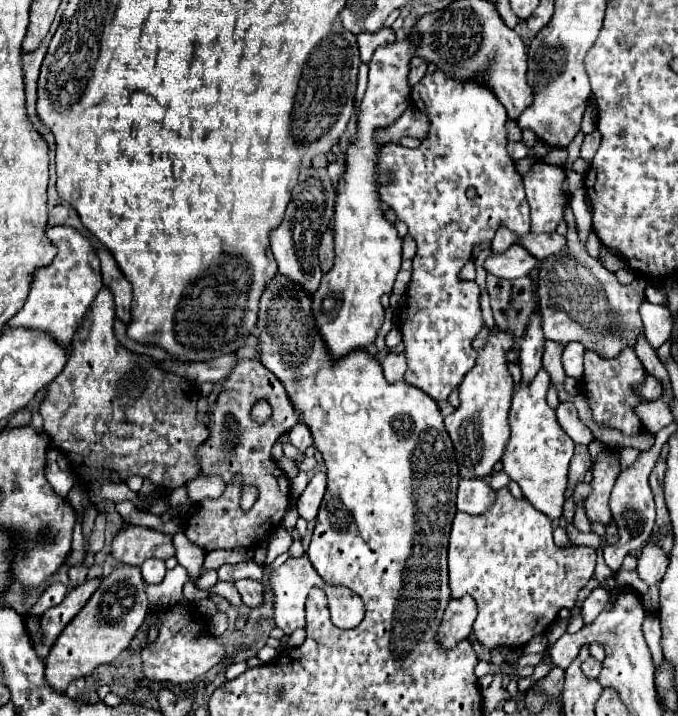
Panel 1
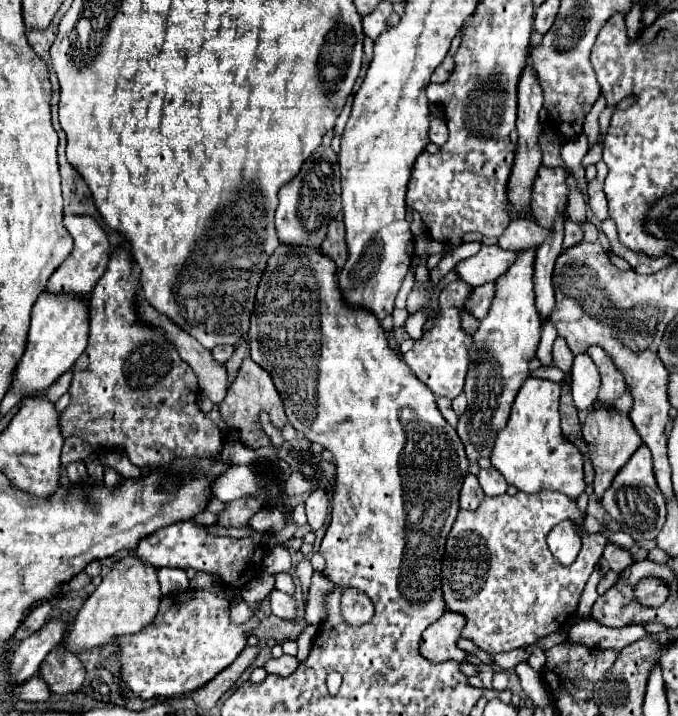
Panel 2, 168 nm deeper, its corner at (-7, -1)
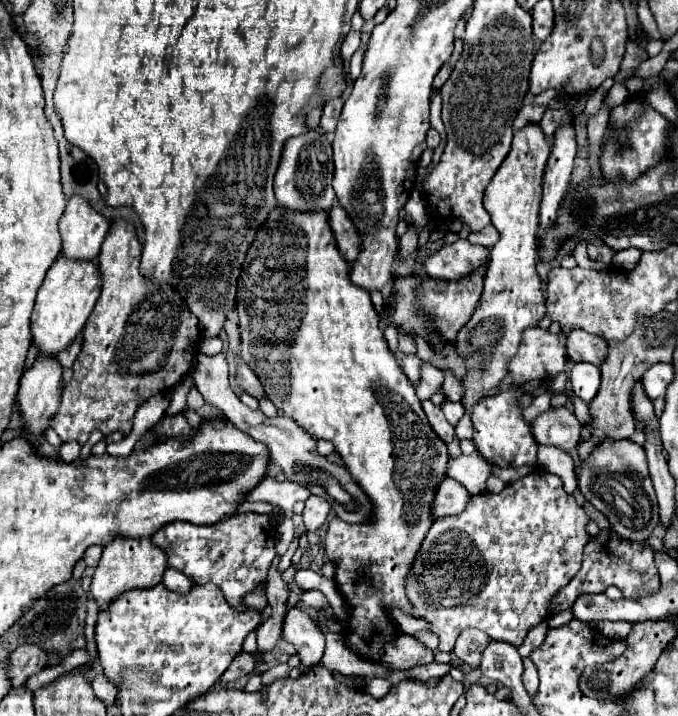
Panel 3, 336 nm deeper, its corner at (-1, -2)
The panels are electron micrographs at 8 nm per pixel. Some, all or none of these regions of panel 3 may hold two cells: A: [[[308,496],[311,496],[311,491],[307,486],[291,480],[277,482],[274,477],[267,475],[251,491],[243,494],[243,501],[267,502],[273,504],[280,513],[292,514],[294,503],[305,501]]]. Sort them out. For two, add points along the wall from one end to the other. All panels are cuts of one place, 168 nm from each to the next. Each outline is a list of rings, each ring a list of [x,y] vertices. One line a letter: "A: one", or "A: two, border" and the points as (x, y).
A: one

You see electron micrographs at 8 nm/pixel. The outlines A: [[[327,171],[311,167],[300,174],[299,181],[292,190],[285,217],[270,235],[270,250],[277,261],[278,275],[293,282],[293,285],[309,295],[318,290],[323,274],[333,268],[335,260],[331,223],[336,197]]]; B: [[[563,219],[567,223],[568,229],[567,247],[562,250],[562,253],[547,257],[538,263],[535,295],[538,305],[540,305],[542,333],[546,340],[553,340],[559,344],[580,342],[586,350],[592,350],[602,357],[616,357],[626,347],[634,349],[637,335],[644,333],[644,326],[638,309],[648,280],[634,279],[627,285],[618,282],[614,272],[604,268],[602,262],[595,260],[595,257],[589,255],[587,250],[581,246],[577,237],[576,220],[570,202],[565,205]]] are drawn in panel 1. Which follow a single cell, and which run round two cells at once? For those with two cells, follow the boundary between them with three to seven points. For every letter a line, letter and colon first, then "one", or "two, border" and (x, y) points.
A: two, border (330, 228), (321, 236), (317, 249), (318, 265), (322, 274)
B: one

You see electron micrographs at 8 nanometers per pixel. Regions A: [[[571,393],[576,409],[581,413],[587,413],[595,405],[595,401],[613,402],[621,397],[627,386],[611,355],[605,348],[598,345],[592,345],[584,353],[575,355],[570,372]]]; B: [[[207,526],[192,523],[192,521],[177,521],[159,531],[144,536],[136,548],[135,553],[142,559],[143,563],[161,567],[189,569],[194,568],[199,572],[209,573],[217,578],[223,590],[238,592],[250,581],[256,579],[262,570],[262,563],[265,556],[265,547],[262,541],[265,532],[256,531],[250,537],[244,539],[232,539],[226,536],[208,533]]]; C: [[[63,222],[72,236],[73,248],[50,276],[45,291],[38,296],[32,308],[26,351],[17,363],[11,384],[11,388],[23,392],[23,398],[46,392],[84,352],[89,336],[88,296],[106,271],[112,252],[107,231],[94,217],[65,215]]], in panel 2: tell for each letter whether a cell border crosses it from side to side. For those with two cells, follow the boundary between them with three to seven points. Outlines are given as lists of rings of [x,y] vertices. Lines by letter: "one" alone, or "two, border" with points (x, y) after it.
A: two, border (584, 352), (597, 366), (600, 375), (597, 399)
B: one
C: two, border (45, 290), (62, 291), (87, 297)

